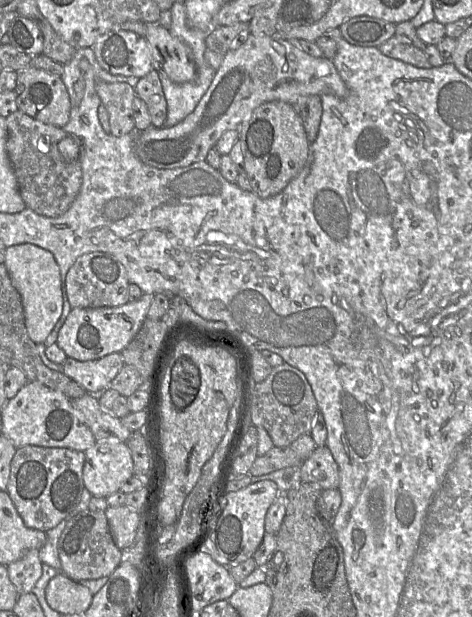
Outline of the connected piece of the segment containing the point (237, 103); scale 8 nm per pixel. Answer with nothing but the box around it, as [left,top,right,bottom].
[134,34,349,169]

